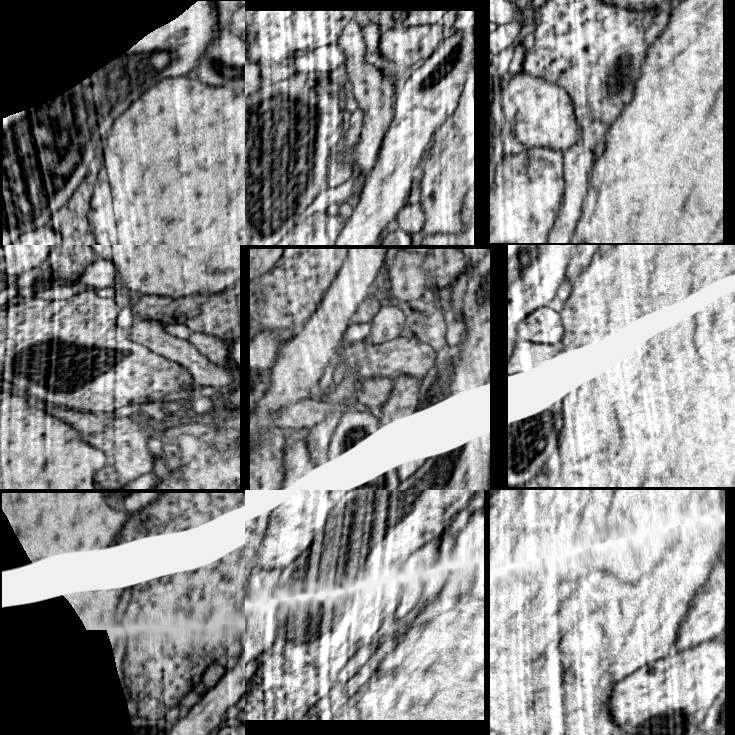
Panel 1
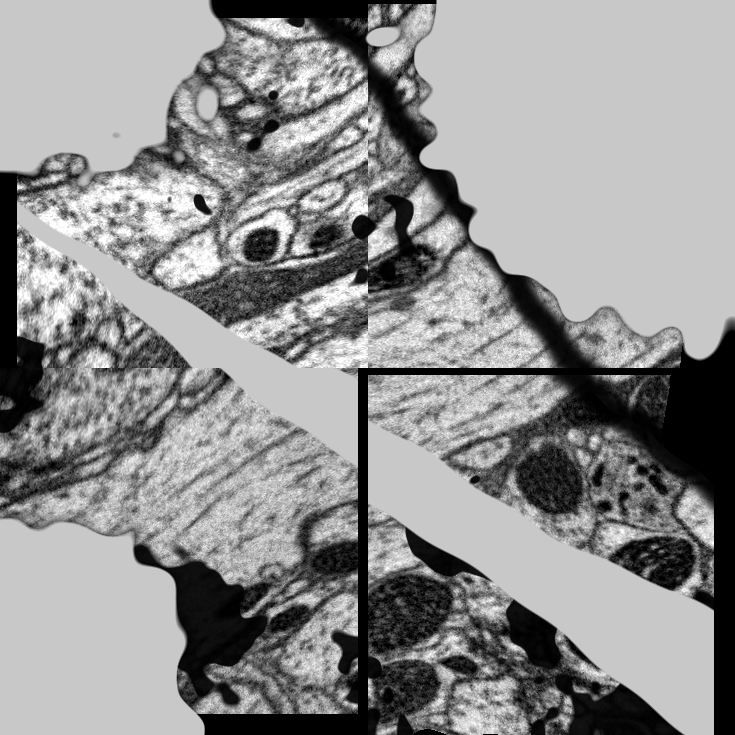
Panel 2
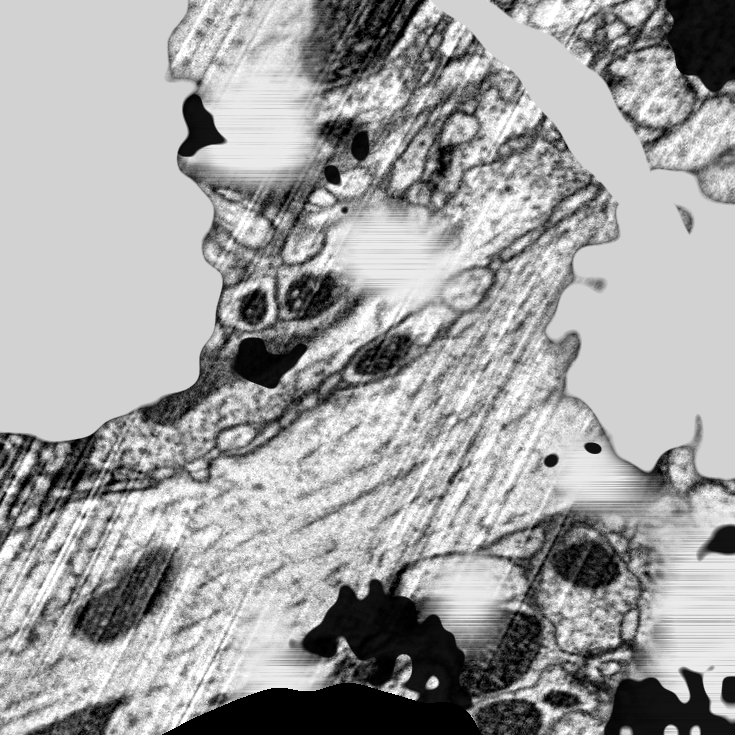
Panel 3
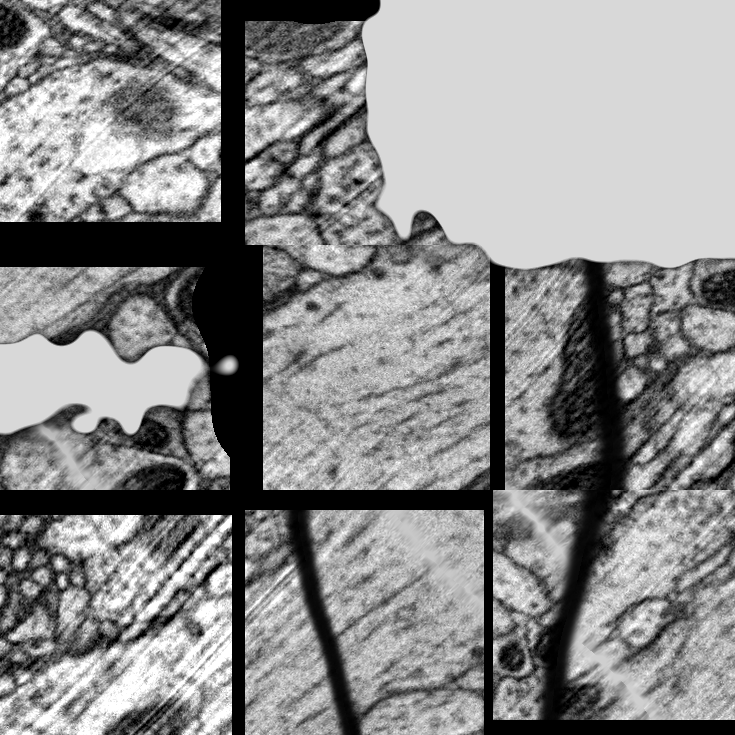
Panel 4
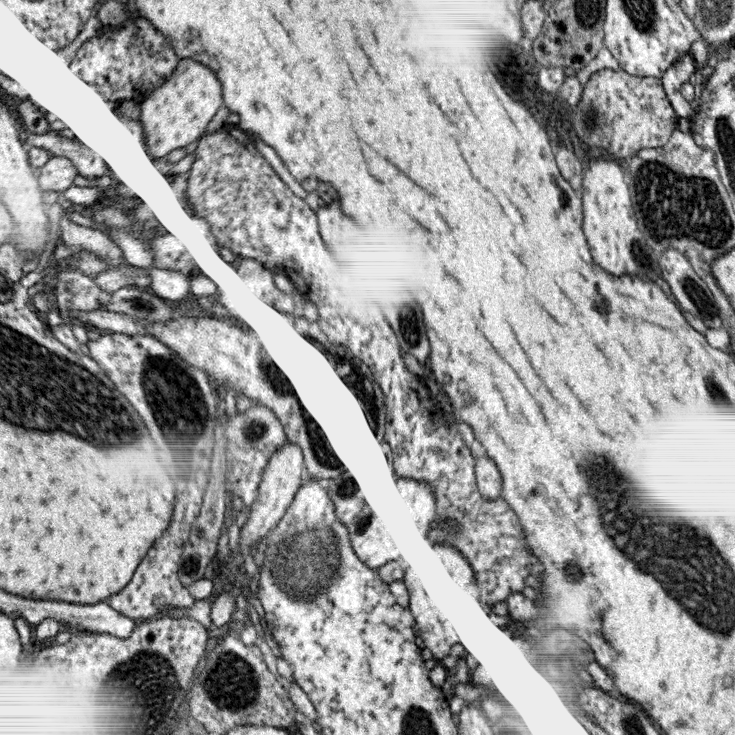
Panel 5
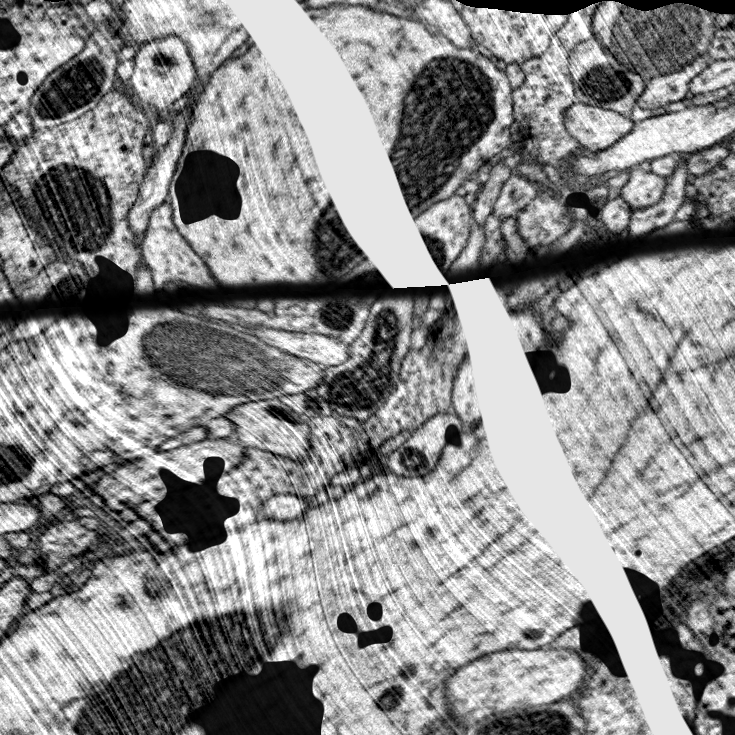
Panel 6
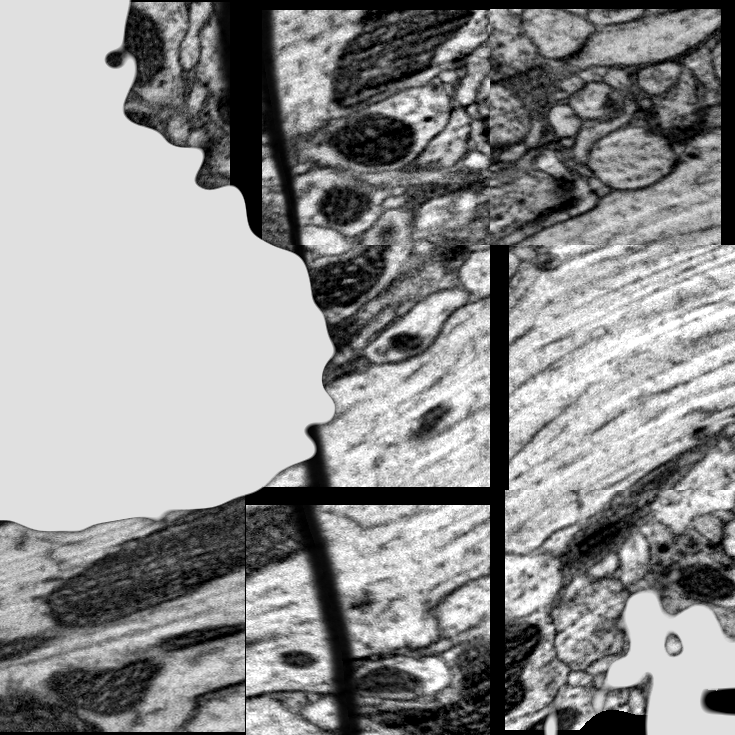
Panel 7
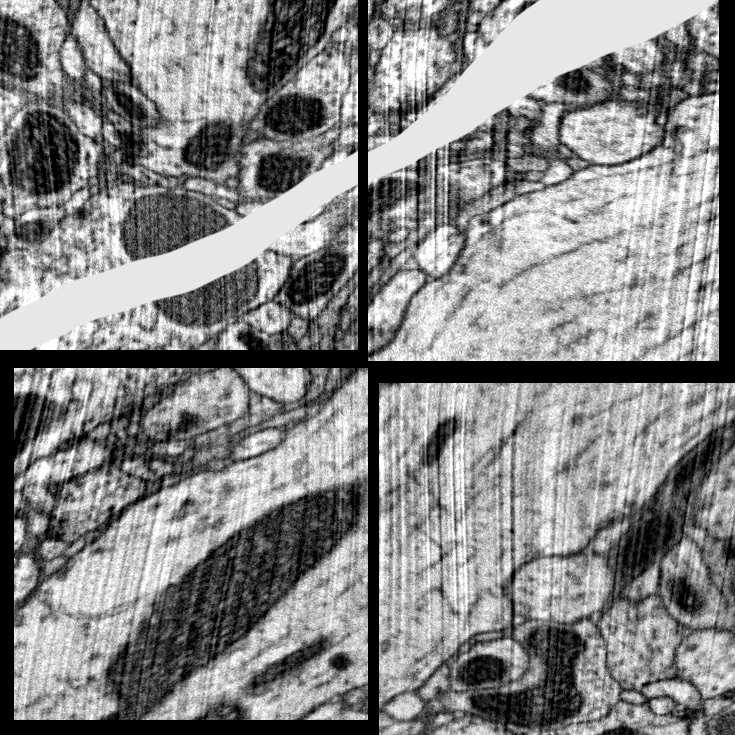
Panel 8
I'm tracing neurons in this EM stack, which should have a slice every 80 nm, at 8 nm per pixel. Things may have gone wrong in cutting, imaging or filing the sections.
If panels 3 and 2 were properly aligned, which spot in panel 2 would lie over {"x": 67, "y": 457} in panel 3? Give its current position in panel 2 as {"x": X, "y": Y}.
{"x": 6, "y": 439}

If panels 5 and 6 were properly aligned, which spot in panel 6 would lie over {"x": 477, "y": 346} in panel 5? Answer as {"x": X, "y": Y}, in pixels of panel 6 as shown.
{"x": 395, "y": 529}

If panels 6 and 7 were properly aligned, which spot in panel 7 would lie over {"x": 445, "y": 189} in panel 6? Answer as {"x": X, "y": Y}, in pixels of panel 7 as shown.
{"x": 418, "y": 78}

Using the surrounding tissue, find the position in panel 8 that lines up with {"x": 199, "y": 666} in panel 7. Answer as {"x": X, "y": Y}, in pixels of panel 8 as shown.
{"x": 270, "y": 709}

